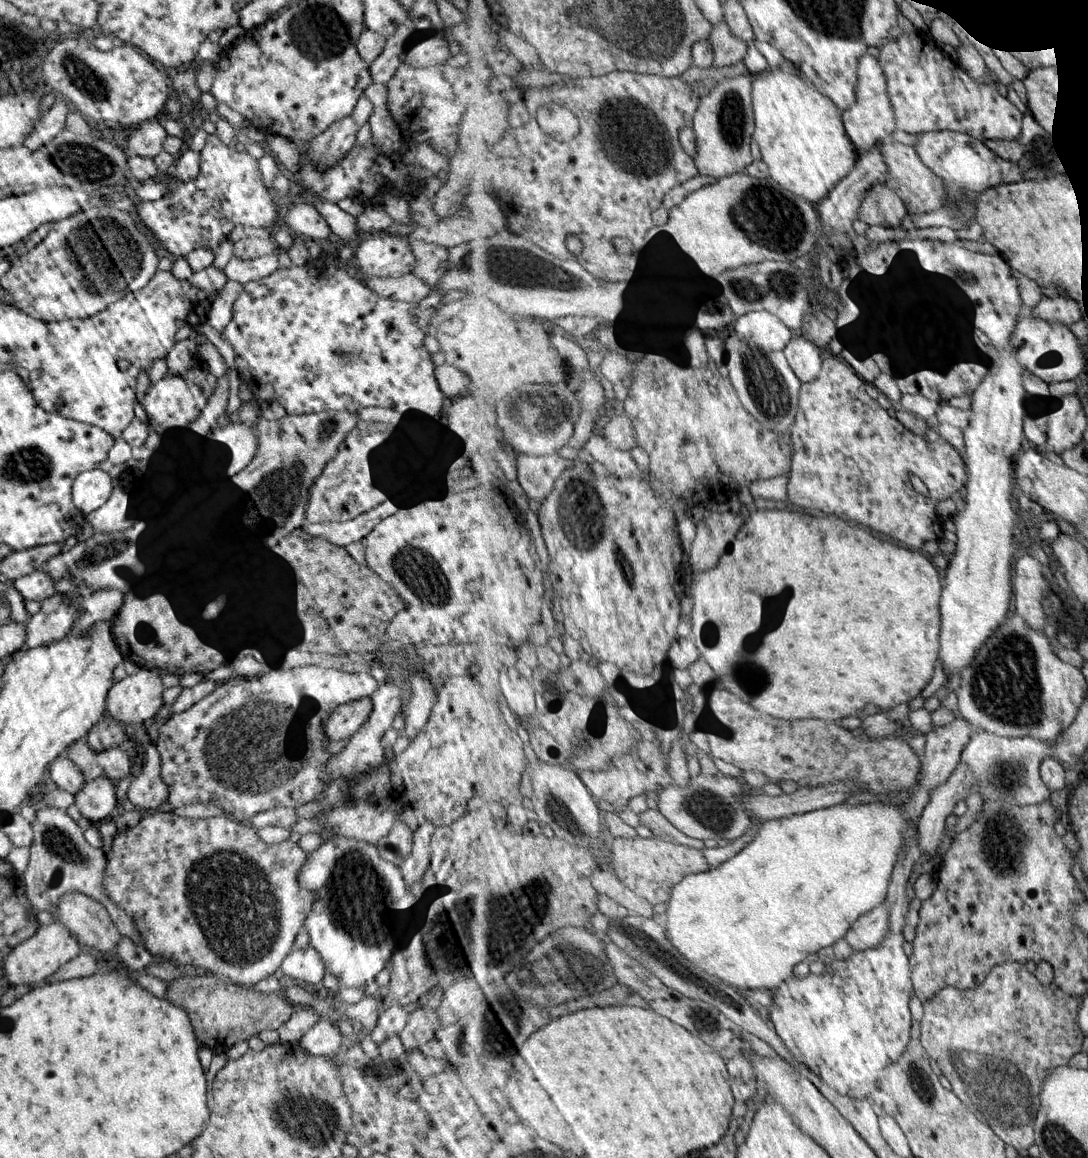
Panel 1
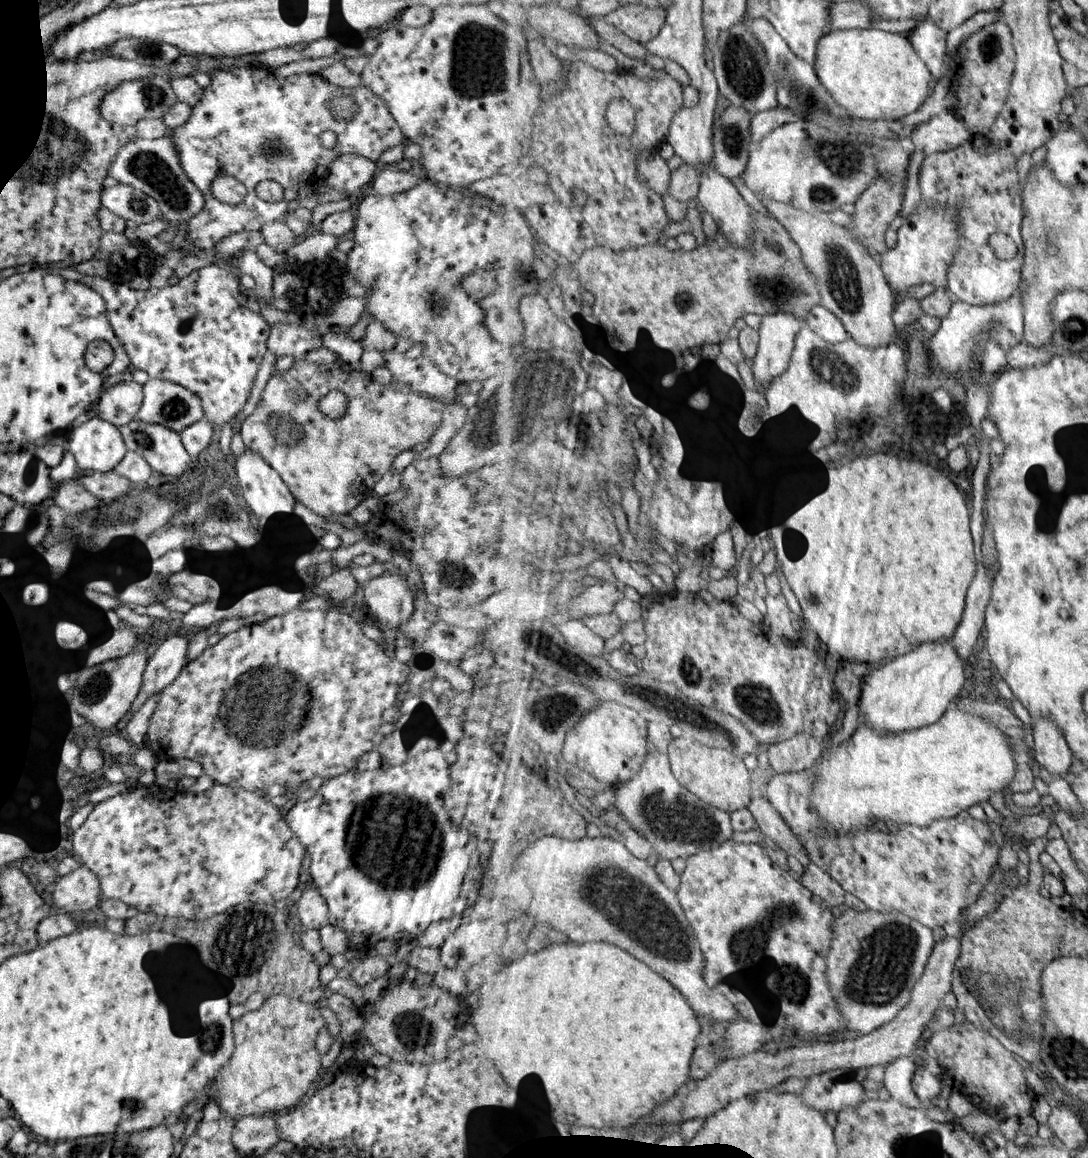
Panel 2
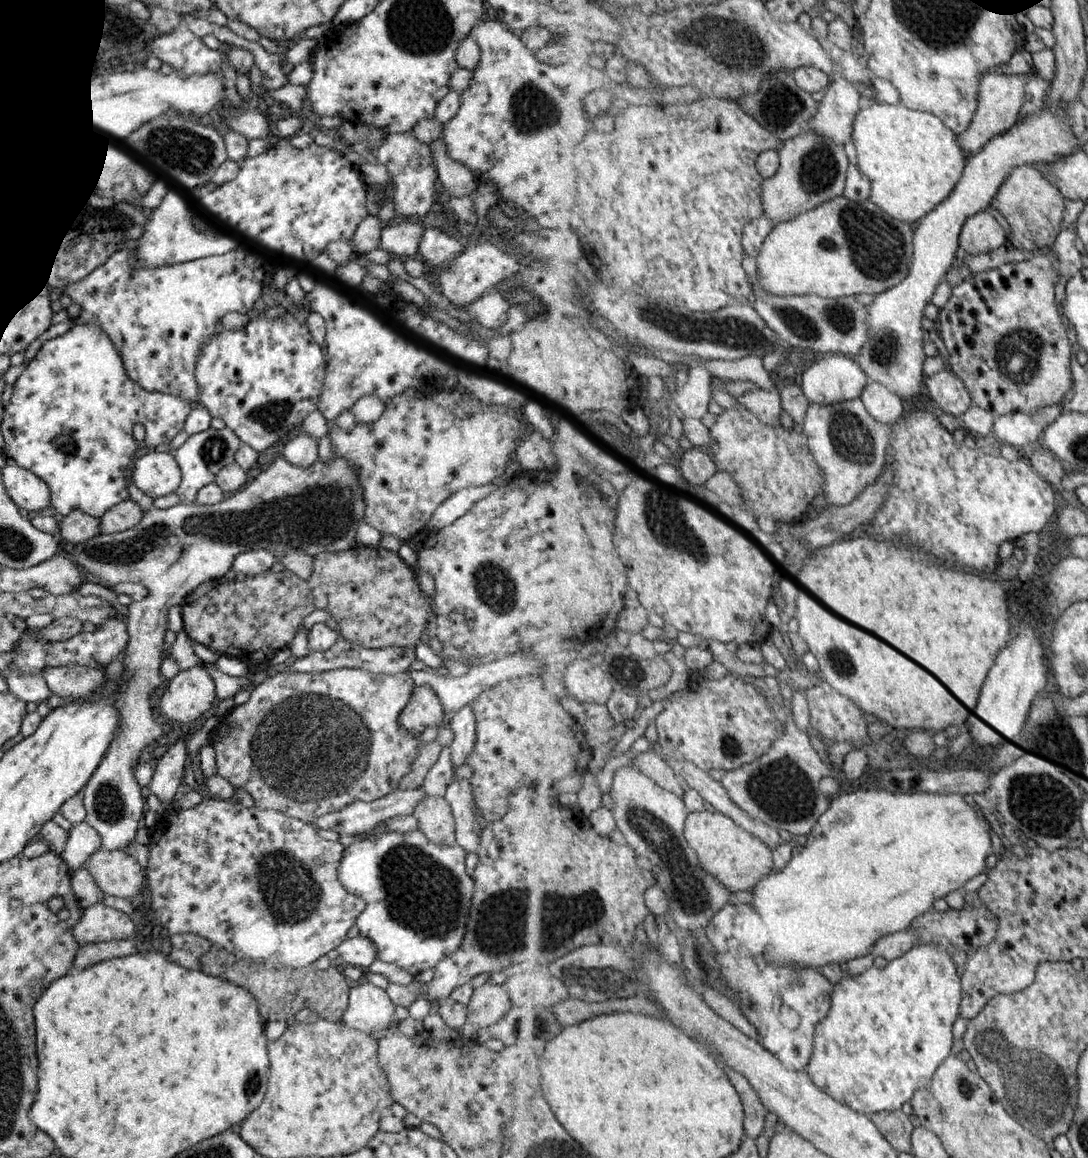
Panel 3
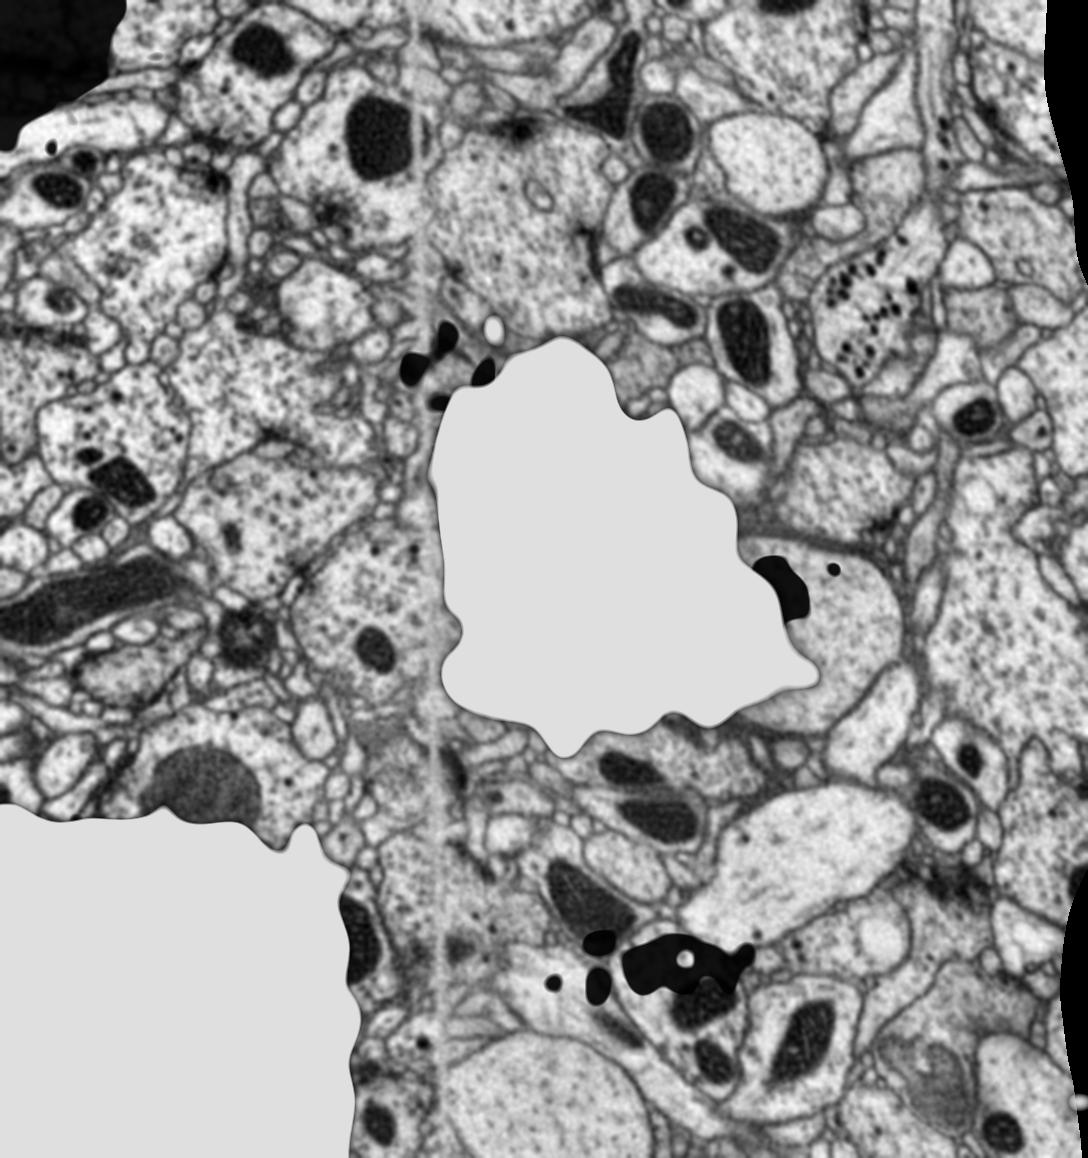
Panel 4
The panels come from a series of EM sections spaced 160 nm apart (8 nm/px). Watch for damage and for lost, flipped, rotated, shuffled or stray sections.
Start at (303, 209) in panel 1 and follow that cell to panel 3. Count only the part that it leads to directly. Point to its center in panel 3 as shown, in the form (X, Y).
(400, 238)

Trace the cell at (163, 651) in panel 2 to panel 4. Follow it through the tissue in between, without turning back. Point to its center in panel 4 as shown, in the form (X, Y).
(65, 809)

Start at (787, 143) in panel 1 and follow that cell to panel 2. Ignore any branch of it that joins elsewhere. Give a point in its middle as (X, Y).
(877, 74)

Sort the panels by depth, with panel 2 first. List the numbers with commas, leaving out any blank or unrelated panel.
2, 4, 3, 1

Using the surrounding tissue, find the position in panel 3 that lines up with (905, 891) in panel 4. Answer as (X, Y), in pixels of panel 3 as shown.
(1008, 890)

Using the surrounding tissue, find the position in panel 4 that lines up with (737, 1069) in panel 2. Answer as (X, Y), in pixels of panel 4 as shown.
(678, 1153)

